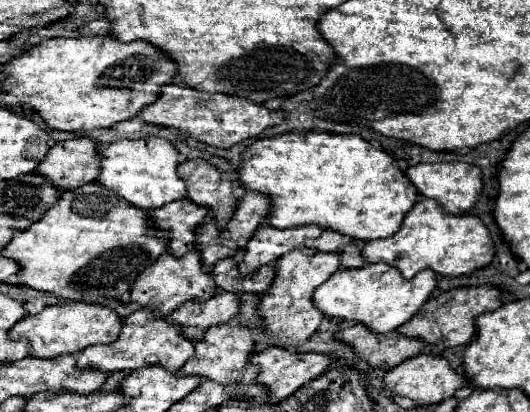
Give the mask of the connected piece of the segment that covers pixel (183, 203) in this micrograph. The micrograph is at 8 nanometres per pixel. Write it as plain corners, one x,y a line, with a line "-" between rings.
182,198
152,210
150,218
154,226
158,226
160,230
172,232
168,248
170,248
170,254
180,258
182,254
194,248
192,242
196,240
196,230
208,214
210,210
206,206
196,206
192,200

